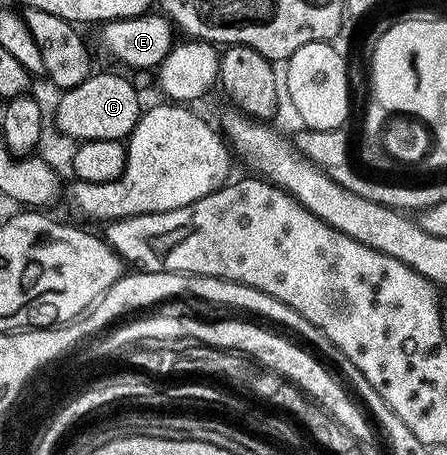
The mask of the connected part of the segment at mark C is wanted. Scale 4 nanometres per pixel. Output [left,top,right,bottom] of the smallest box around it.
[53,71,141,141]

